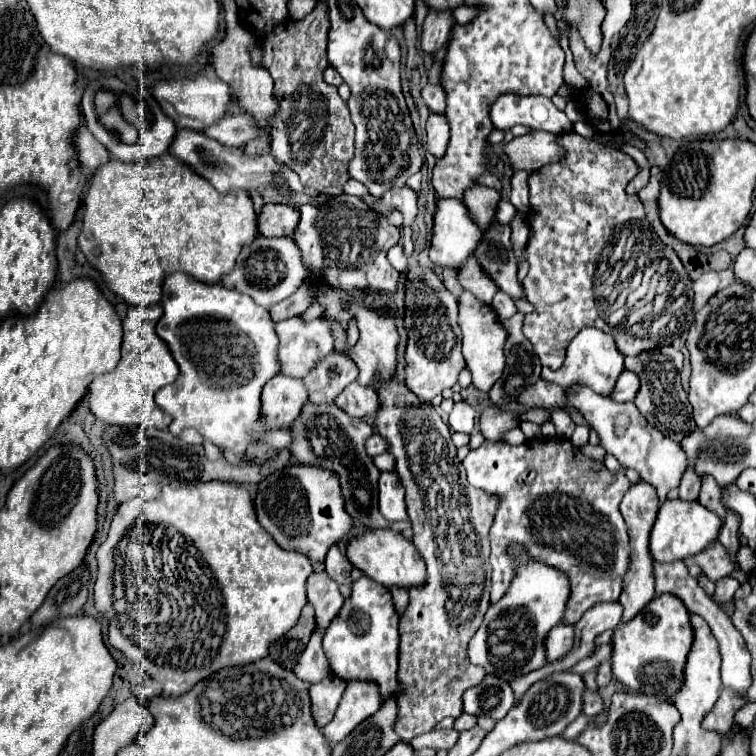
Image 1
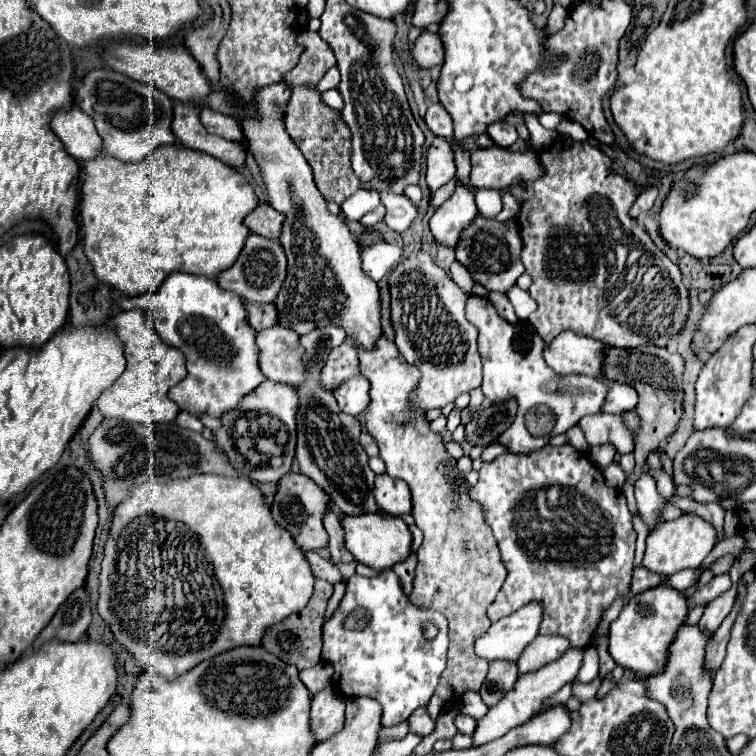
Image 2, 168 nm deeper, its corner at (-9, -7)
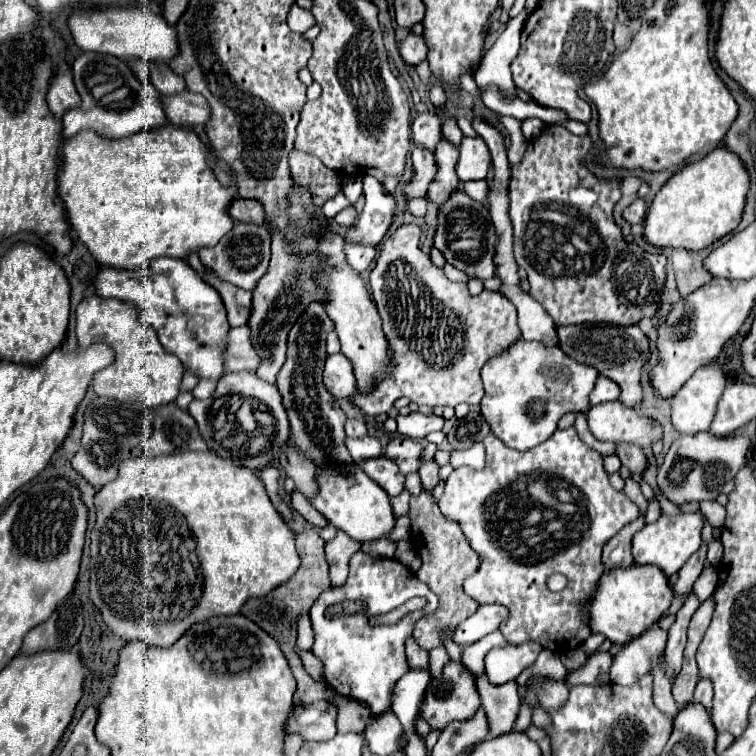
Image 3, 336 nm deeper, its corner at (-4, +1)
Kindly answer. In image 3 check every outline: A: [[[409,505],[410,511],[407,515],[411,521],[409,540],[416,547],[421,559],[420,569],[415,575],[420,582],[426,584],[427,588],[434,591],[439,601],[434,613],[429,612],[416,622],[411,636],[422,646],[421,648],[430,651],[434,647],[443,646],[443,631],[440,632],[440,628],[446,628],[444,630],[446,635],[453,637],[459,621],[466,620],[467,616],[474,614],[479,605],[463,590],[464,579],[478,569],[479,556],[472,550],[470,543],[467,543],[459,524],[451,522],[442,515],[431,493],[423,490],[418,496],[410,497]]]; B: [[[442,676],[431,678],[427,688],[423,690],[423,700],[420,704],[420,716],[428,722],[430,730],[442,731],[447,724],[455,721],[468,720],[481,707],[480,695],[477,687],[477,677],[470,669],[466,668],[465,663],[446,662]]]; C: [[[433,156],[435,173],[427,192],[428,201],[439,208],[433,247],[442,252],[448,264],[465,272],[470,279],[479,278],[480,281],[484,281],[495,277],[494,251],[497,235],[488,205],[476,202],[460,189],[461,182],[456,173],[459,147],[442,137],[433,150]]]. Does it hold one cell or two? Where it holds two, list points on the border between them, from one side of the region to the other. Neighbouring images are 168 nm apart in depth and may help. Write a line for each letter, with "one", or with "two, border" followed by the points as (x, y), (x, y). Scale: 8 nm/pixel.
A: one
B: one
C: two, border (459, 188), (455, 188), (446, 198), (445, 202), (438, 207)

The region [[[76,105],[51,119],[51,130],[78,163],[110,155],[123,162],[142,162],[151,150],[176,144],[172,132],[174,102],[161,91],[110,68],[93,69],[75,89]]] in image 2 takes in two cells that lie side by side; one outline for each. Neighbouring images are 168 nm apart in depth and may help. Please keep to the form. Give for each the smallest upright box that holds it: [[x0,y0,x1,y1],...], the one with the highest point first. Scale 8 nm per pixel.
[[75,68,176,163],[51,104,104,164]]

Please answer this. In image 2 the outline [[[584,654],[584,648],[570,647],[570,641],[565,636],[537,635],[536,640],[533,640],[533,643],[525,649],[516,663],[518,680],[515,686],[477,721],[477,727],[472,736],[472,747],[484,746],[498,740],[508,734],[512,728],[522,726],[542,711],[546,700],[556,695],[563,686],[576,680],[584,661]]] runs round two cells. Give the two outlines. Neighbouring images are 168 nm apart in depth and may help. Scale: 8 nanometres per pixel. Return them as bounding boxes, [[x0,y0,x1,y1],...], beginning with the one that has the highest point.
[[516,635,570,675],[472,647,584,747]]

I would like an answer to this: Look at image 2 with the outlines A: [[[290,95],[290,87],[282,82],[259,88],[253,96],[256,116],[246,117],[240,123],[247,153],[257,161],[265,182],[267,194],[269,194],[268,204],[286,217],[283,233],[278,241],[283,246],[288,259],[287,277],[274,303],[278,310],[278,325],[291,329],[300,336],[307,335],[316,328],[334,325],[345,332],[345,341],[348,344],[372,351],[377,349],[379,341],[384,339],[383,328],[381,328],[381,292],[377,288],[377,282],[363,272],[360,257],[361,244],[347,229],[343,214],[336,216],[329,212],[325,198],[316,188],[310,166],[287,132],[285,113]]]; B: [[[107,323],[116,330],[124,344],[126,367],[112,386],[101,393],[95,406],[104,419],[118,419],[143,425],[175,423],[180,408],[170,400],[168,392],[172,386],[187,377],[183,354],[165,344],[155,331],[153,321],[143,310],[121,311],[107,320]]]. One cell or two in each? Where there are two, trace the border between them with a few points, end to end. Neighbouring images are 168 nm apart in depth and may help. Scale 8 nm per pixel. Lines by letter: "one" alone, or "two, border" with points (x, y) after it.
A: one
B: one

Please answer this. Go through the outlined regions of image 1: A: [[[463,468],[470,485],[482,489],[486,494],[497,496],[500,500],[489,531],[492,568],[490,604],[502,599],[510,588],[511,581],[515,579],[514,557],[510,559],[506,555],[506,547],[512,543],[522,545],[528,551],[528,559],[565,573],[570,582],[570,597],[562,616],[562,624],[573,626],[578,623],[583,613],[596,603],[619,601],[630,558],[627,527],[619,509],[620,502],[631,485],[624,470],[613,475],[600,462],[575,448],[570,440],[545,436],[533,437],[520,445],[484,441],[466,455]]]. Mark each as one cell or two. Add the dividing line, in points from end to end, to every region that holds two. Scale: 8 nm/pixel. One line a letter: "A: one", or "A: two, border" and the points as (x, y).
A: one

